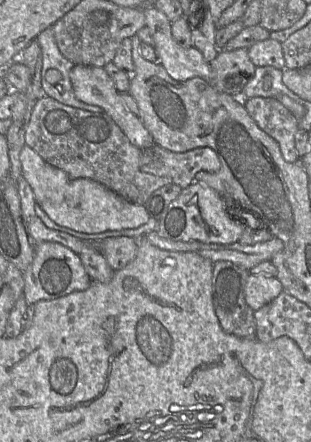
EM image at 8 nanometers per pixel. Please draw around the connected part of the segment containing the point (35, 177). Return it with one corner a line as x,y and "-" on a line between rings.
24,145
20,152
21,175
33,190
36,203
56,224
84,233
138,228
147,223
150,215
144,205
124,199
98,181
88,178
71,178
65,171
45,162
31,147

